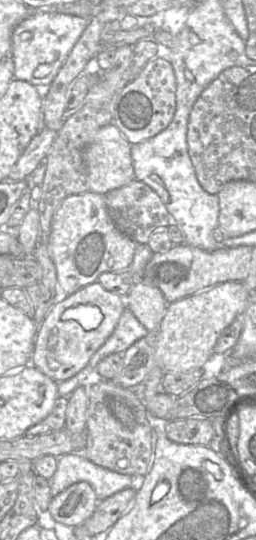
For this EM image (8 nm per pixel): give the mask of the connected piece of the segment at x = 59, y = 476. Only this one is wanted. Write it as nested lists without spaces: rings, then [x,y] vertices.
[[[79,453],[58,457],[56,472],[47,480],[52,496],[61,493],[75,483],[87,482],[100,501],[129,488],[132,476],[98,466]]]

